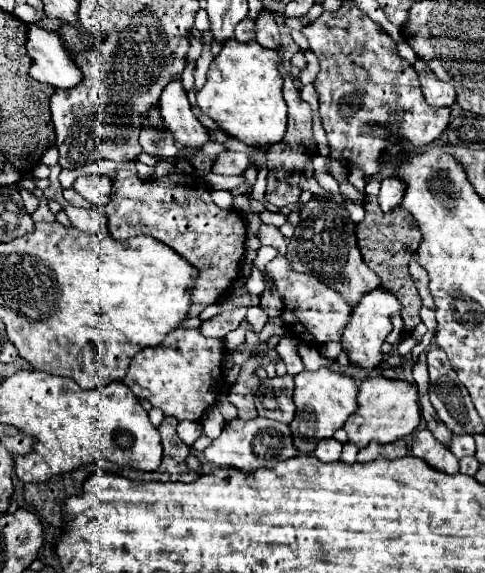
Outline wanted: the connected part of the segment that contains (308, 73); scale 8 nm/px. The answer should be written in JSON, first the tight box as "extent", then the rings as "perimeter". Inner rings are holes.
{"extent":[300,51,316,85],"perimeter":[[[306,51],[306,59],[308,59],[308,67],[300,73],[300,81],[302,81],[302,85],[308,85],[308,83],[312,83],[314,81],[314,73],[316,73],[316,59],[314,59],[314,55],[310,53],[310,51]]]}

